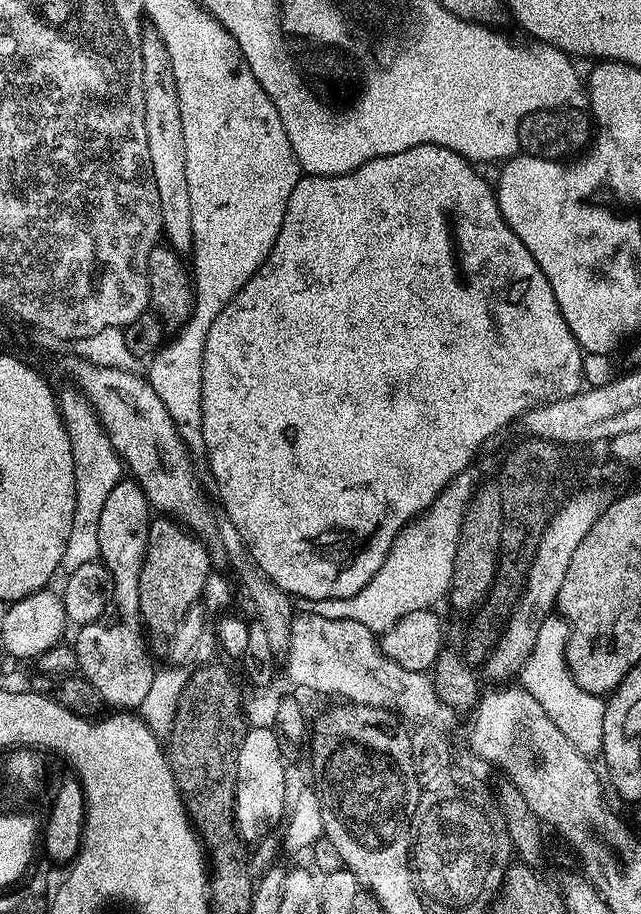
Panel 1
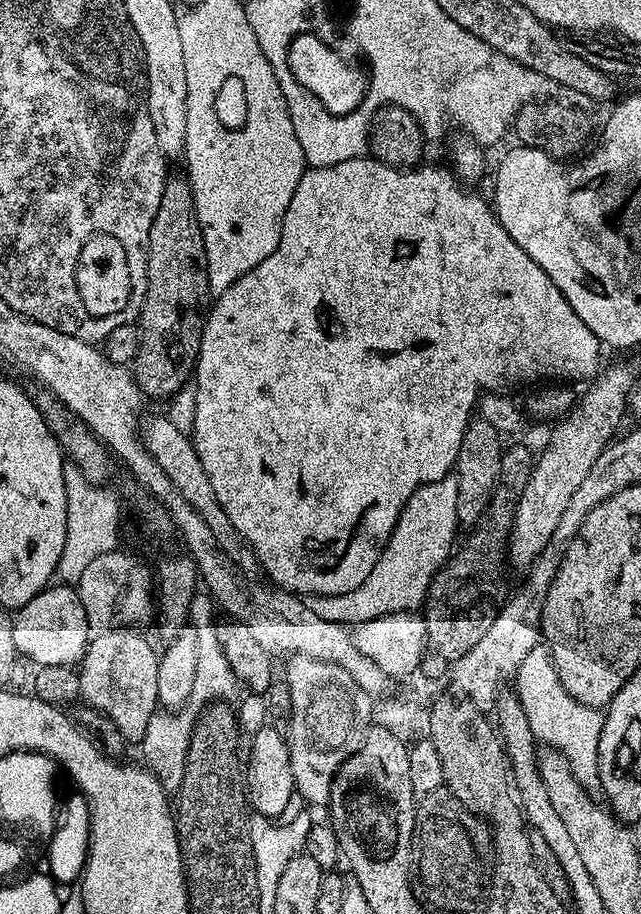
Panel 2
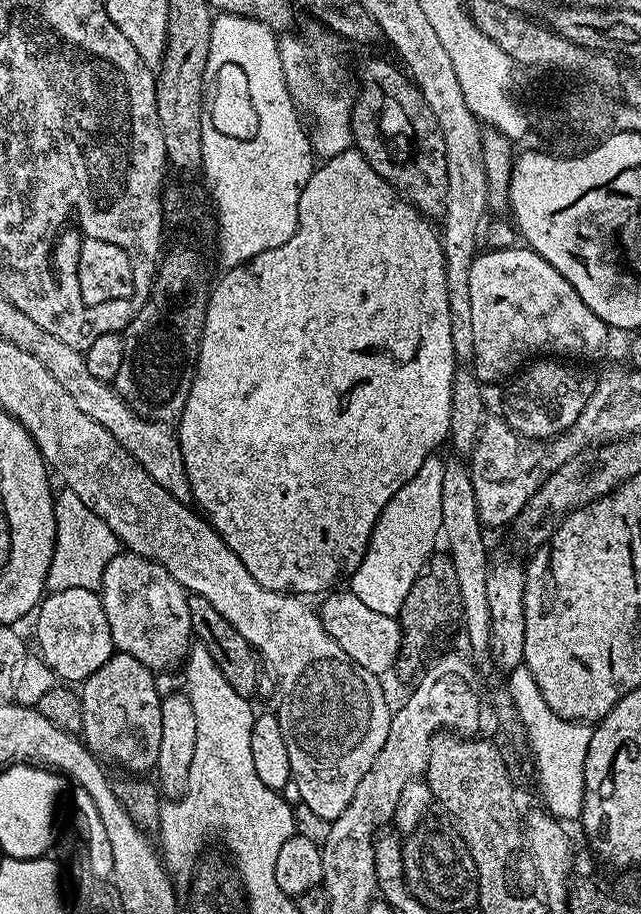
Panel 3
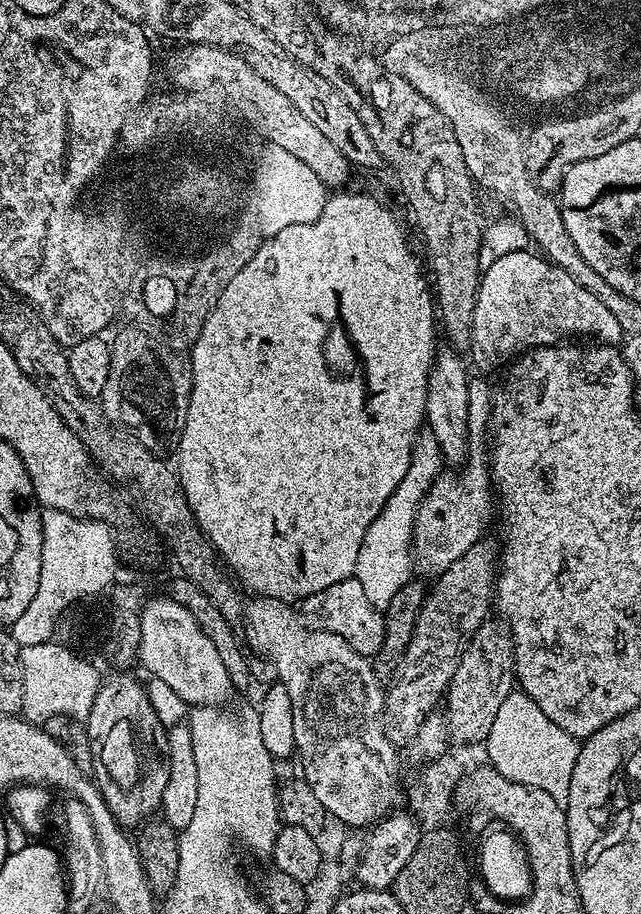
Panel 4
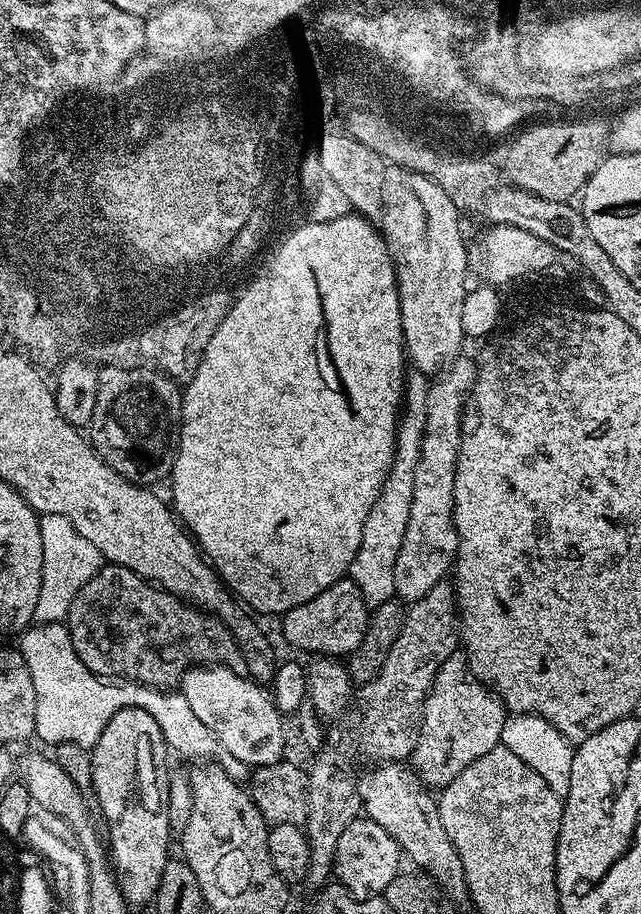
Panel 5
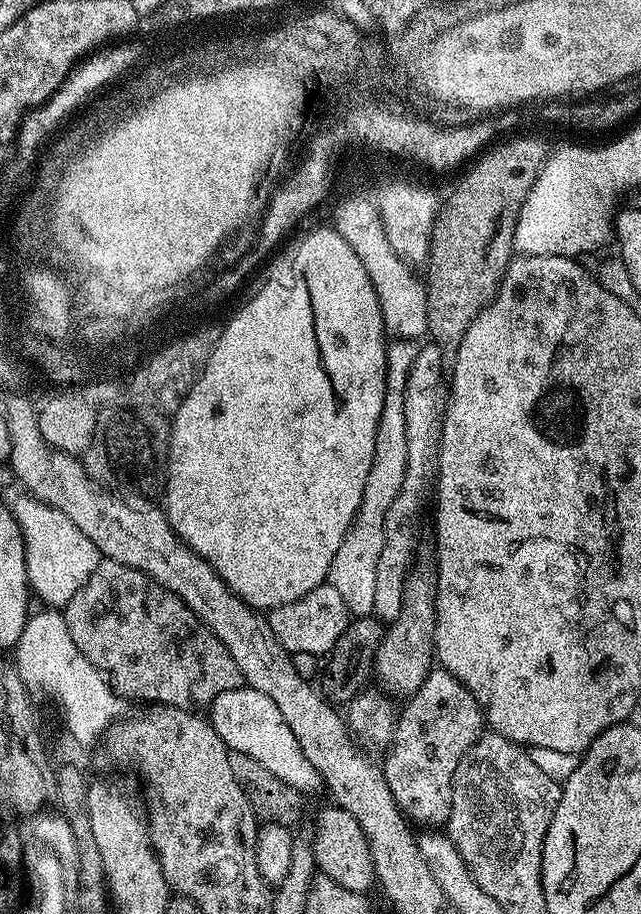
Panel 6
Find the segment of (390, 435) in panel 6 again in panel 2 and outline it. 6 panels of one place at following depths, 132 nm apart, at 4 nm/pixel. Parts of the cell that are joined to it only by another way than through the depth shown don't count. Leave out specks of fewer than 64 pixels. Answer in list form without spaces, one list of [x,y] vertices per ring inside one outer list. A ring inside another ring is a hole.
[[[455,474],[414,490],[366,582],[346,594],[319,597],[318,602],[311,605],[314,614],[335,624],[355,626],[395,612],[416,612],[428,599],[433,578],[440,575],[454,551],[457,514],[458,478]]]

